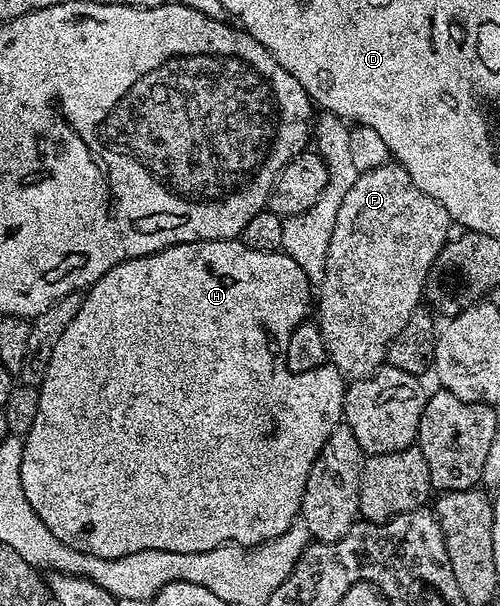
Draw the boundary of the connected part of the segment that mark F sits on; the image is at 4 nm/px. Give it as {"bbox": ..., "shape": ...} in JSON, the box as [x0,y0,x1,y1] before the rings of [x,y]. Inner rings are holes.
{"bbox":[317,163,453,382],"shape":[[[388,163],[368,173],[360,173],[359,178],[353,183],[353,187],[349,187],[349,191],[345,191],[345,199],[341,199],[341,203],[337,207],[337,219],[333,223],[333,239],[329,243],[329,255],[325,263],[325,279],[317,289],[317,313],[319,309],[317,324],[327,348],[330,364],[342,373],[348,382],[360,381],[373,375],[378,371],[379,366],[386,362],[389,343],[393,343],[393,338],[401,331],[401,327],[405,327],[409,315],[413,315],[415,308],[424,300],[427,277],[431,274],[431,265],[435,261],[435,256],[447,244],[449,240],[447,232],[450,229],[453,229],[453,222],[445,211],[445,207],[441,207],[441,203],[437,203],[437,199],[425,195],[425,191],[421,191],[413,183],[413,179],[409,179],[409,175],[398,163]]]}

